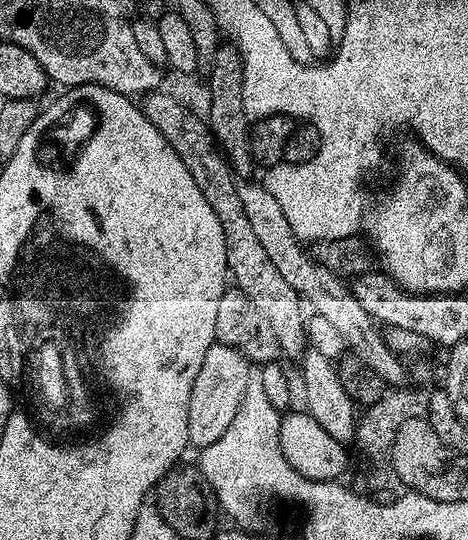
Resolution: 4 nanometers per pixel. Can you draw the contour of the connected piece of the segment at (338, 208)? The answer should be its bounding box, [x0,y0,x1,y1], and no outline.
[265,159,367,243]

